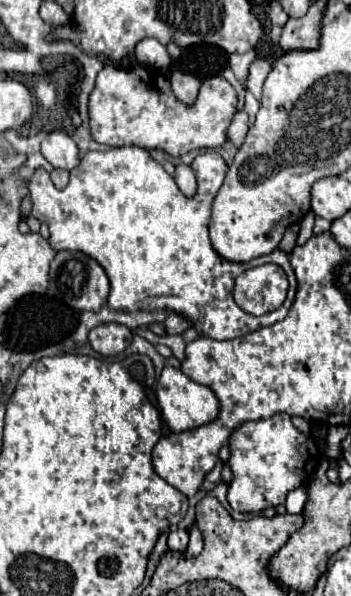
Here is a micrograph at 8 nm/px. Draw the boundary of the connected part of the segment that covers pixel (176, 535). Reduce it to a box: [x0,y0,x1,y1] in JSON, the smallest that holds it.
[169,526,189,552]

